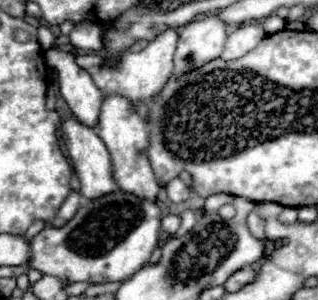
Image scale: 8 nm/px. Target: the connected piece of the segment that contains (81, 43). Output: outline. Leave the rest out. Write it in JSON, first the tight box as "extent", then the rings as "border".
{"extent":[70,22,106,52],"border":[[[80,22],[72,28],[70,32],[70,44],[78,50],[86,50],[86,52],[98,52],[106,46],[104,40],[104,30],[100,28],[100,24],[96,22]]]}

